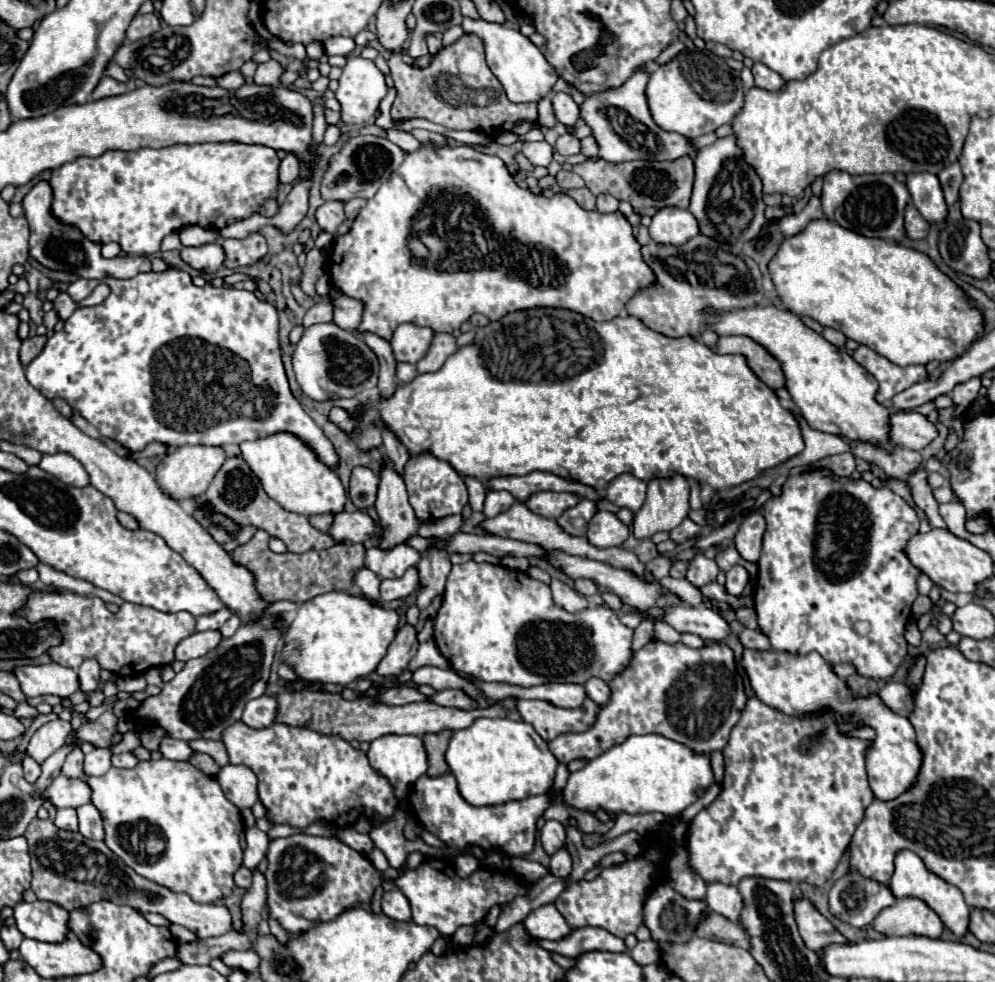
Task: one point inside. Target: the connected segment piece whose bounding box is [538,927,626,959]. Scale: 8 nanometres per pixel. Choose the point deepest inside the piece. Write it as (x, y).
(580, 941)

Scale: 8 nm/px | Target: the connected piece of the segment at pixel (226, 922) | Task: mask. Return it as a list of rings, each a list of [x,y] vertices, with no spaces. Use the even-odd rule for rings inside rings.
[[[34,819],[28,829],[26,829],[26,839],[30,845],[30,855],[32,855],[32,891],[36,893],[38,899],[44,901],[54,901],[66,909],[80,909],[86,905],[92,905],[94,901],[114,901],[116,905],[128,905],[140,913],[160,913],[166,917],[170,923],[182,925],[190,929],[198,939],[208,939],[208,937],[220,937],[232,929],[232,915],[224,905],[204,905],[192,901],[186,893],[174,893],[154,881],[148,881],[146,877],[140,877],[136,871],[132,871],[122,859],[118,859],[106,845],[104,841],[92,841],[82,837],[80,833],[70,833],[70,831],[54,831],[52,821],[40,821]],[[56,853],[62,855],[62,859],[56,859]]]

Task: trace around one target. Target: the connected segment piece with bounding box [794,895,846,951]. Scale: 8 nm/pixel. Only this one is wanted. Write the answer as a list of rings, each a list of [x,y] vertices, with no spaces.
[[[804,895],[794,899],[794,919],[802,941],[812,951],[820,951],[828,943],[846,943],[846,939]]]

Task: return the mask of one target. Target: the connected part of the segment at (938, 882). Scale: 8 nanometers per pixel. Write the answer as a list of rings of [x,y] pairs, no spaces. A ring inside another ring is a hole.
[[[902,849],[896,853],[894,859],[894,873],[890,877],[890,889],[894,893],[894,897],[918,897],[922,899],[928,907],[932,907],[938,917],[942,919],[942,923],[958,937],[962,937],[968,931],[968,913],[970,907],[966,905],[960,889],[954,889],[954,885],[942,881],[936,873],[930,873],[930,869],[926,869],[924,861],[910,849]]]

